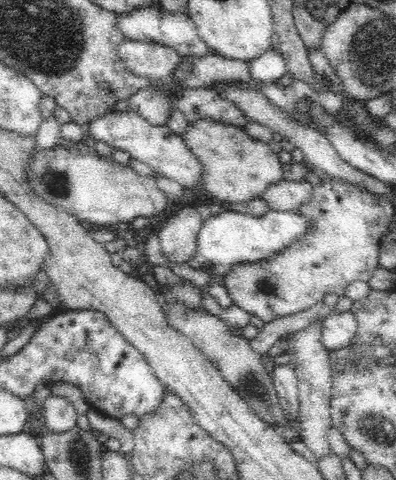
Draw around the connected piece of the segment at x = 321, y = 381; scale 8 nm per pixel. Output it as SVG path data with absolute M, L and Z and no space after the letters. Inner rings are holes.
M323 319L315 320L310 326L292 334L290 343L291 352L294 352L293 368L298 378L298 415L297 426L299 440L306 444L312 451L312 455L318 460L331 453L330 442L326 438L328 429L333 427L330 415L330 399L332 397L331 387L331 363L330 351L321 342L321 331Z

